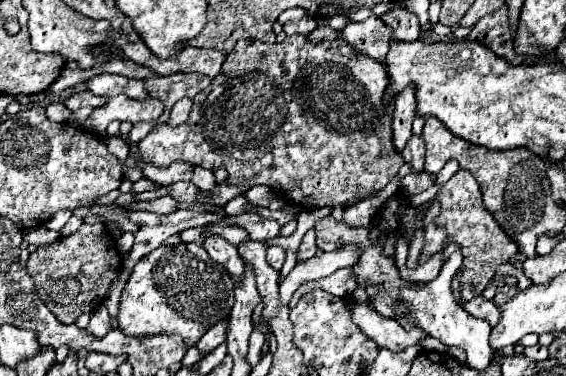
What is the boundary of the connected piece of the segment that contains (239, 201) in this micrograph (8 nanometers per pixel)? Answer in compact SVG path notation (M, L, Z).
M236 196L232 198L230 202L226 202L226 206L222 206L222 210L228 214L228 216L236 216L236 214L242 214L242 212L250 212L254 206L244 198L244 196Z

